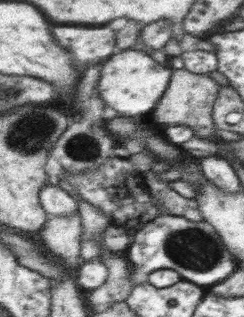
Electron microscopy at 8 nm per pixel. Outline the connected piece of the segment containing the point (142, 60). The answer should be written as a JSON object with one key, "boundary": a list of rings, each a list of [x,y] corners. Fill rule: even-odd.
{"boundary":[[[128,50],[116,54],[106,62],[99,88],[99,91],[102,90],[100,98],[107,104],[107,114],[143,118],[161,104],[173,82],[174,71],[169,63],[161,64],[146,52]]]}

